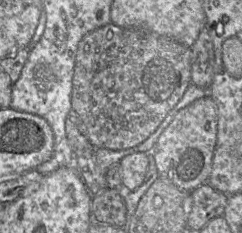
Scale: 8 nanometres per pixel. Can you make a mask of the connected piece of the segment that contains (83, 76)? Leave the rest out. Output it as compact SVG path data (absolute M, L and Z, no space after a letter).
M110 22L85 35L79 43L71 105L82 120L86 135L95 148L123 150L146 140L179 102L190 84L190 47L149 31L122 28Z

